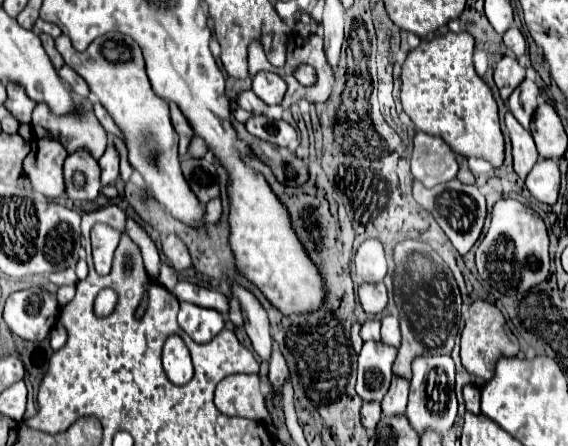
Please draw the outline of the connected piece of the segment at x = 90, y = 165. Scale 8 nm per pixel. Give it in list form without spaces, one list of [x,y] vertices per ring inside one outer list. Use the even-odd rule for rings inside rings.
[[[80,150],[66,158],[64,162],[64,178],[70,180],[70,192],[68,196],[74,200],[96,200],[100,190],[100,166],[88,152]],[[74,174],[84,174],[84,184],[74,184]]]

